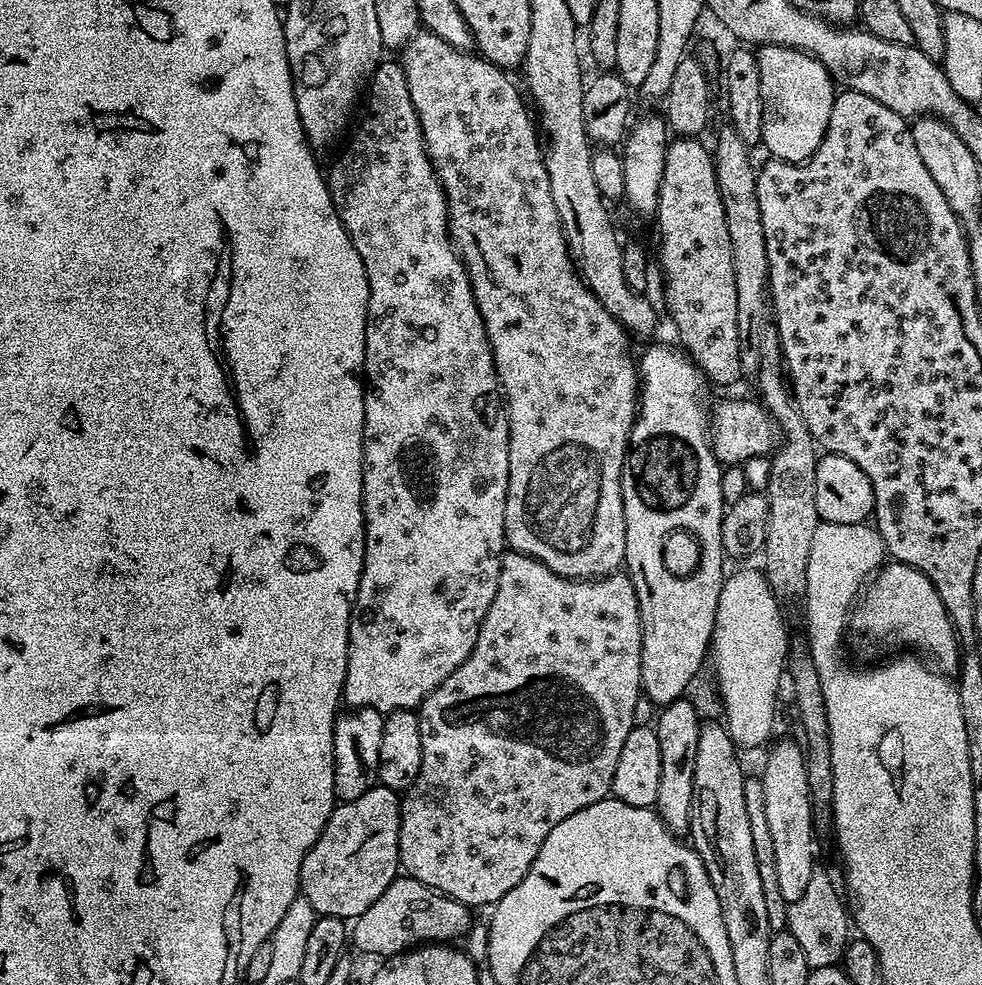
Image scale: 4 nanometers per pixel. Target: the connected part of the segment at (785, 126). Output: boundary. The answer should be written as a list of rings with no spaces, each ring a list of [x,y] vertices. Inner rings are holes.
[[[765,44],[756,52],[756,61],[758,62],[758,72],[762,77],[762,134],[760,139],[762,141],[762,148],[768,151],[769,157],[786,160],[792,163],[800,163],[803,160],[808,160],[812,156],[814,150],[818,148],[824,134],[826,126],[830,122],[830,110],[832,103],[836,100],[836,92],[834,91],[834,81],[832,76],[826,70],[826,66],[822,66],[822,62],[816,59],[815,56],[800,51],[799,48],[793,48],[786,44]]]

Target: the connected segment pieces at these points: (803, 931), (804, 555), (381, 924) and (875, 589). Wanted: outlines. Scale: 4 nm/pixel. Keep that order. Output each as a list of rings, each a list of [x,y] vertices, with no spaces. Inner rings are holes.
[[[822,864],[812,868],[810,883],[802,897],[788,904],[787,931],[794,934],[798,946],[809,969],[820,969],[822,966],[837,965],[844,955],[844,948],[850,938],[850,914],[832,882],[829,872]]]
[[[768,330],[759,337],[760,370],[754,376],[756,388],[760,391],[759,403],[776,421],[782,439],[771,453],[770,482],[768,483],[768,536],[764,539],[762,571],[767,576],[773,594],[780,602],[803,601],[806,594],[806,566],[810,562],[810,546],[816,533],[820,515],[814,502],[814,474],[818,459],[818,445],[813,440],[802,414],[796,408],[796,401],[789,385],[782,379],[782,353],[780,337]]]
[[[400,874],[394,882],[390,882],[390,886],[386,886],[386,894],[382,894],[382,898],[378,898],[378,902],[374,902],[374,906],[370,906],[366,914],[356,917],[350,928],[350,944],[368,956],[395,958],[417,946],[433,942],[456,942],[456,939],[471,926],[472,916],[473,913],[465,904],[460,904],[449,896],[440,895],[412,876]]]
[[[885,563],[871,577],[849,615],[846,628],[860,656],[880,656],[883,652],[892,652],[905,644],[916,652],[932,656],[931,663],[944,674],[955,673],[962,659],[956,627],[938,590],[930,578],[922,574],[922,570],[909,564]]]

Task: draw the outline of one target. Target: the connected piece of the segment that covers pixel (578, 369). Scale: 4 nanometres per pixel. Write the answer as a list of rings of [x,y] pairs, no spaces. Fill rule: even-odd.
[[[429,30],[417,31],[416,35],[408,39],[408,43],[399,53],[398,62],[404,68],[406,86],[410,90],[410,102],[422,126],[424,148],[432,159],[432,168],[436,172],[436,177],[440,179],[444,196],[448,200],[448,234],[452,237],[452,245],[460,255],[460,261],[464,263],[464,269],[470,278],[472,293],[482,314],[482,322],[486,326],[492,357],[496,363],[496,373],[500,379],[502,395],[508,410],[510,474],[504,515],[504,539],[507,547],[511,551],[533,556],[550,570],[554,570],[554,574],[571,580],[590,580],[610,576],[623,565],[626,554],[626,518],[620,479],[624,469],[624,456],[628,452],[632,423],[636,421],[638,389],[642,383],[638,375],[637,361],[628,353],[630,333],[624,325],[613,318],[610,310],[602,306],[602,302],[598,302],[598,298],[589,290],[588,285],[580,279],[580,273],[572,262],[572,253],[568,251],[568,241],[564,239],[558,210],[550,194],[550,178],[546,174],[544,165],[542,140],[538,135],[533,113],[530,110],[528,113],[524,106],[525,97],[522,92],[520,97],[519,90],[512,85],[512,80],[508,77],[511,75],[479,54],[456,49],[438,34]]]

